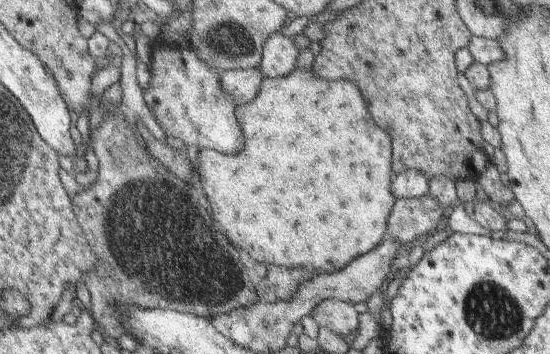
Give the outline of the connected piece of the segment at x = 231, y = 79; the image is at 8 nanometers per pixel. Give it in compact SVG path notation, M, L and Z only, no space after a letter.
M258 68L248 70L229 70L221 73L221 91L231 96L238 106L249 104L261 89L264 81L262 72Z

